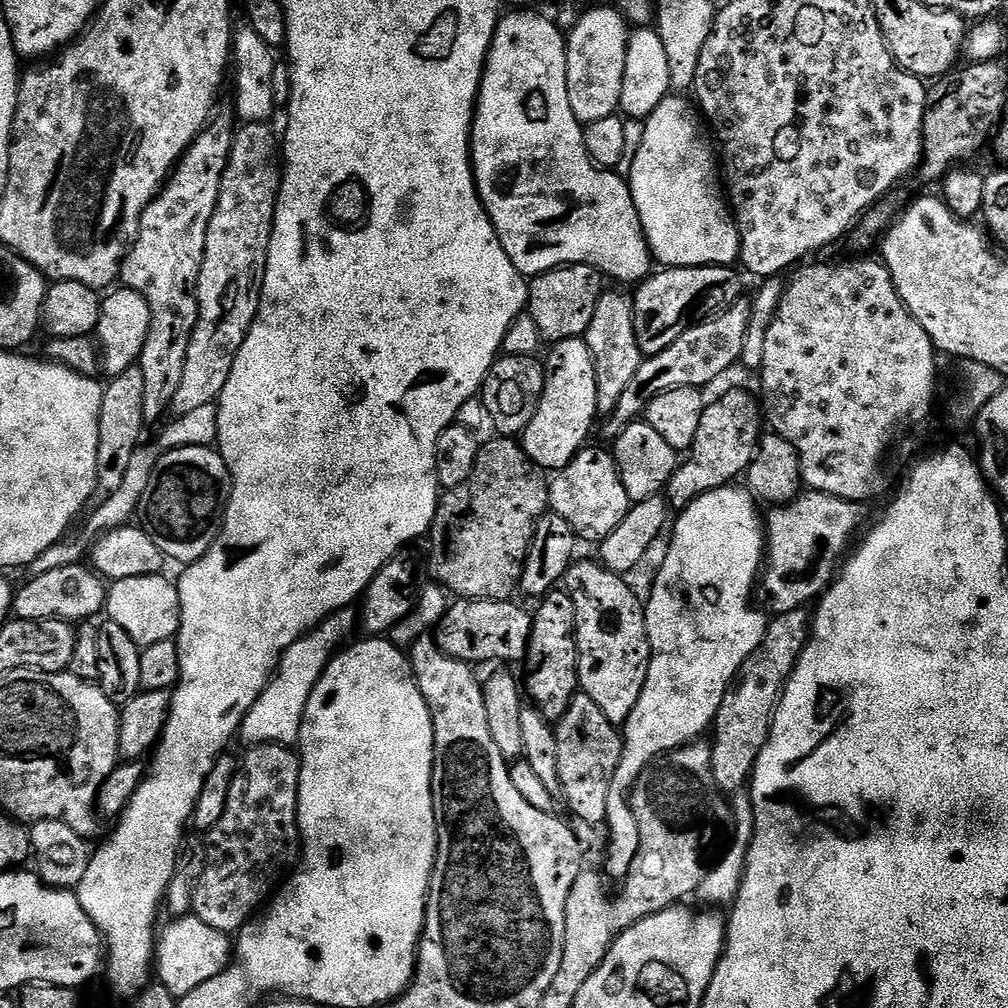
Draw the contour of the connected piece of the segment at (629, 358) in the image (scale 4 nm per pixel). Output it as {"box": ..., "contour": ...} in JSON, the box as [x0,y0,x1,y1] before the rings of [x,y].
{"box":[582,290,646,417],"contour":[[[606,290],[598,298],[598,306],[594,310],[594,318],[590,318],[590,326],[582,337],[590,346],[590,354],[596,363],[596,381],[598,382],[597,413],[601,417],[611,417],[619,399],[626,390],[626,385],[634,374],[638,374],[638,366],[646,359],[638,346],[638,338],[634,334],[634,314],[632,301],[620,292]]]}

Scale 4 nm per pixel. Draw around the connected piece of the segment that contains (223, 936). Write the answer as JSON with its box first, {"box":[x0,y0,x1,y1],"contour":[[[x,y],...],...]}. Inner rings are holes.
{"box":[154,914,234,998],"contour":[[[194,914],[181,916],[171,922],[173,924],[165,928],[163,925],[159,933],[154,949],[154,972],[159,983],[164,984],[172,996],[179,998],[188,996],[190,990],[198,990],[202,982],[210,982],[210,978],[222,974],[233,959],[234,944],[229,933],[206,926],[206,922]]]}

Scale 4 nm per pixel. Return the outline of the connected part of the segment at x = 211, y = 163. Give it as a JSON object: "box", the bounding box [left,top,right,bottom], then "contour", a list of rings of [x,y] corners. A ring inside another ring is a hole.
{"box":[120,119,234,421],"contour":[[[213,119],[208,127],[201,132],[198,139],[188,147],[180,163],[172,170],[168,183],[161,188],[160,193],[146,206],[144,217],[140,223],[140,233],[136,235],[136,242],[128,251],[124,259],[124,266],[120,271],[123,287],[132,288],[148,297],[152,305],[152,326],[148,335],[148,342],[138,361],[142,376],[146,378],[146,410],[145,421],[160,420],[172,407],[172,399],[178,394],[178,386],[182,386],[182,372],[186,370],[186,360],[190,350],[190,340],[200,320],[200,303],[196,297],[198,278],[204,261],[206,250],[206,234],[210,226],[210,218],[214,218],[220,187],[224,171],[230,158],[234,127],[228,120]]]}

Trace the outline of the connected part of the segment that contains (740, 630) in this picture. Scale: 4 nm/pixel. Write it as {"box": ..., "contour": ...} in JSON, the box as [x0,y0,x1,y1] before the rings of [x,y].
{"box":[607,486,769,882],"contour":[[[727,486],[710,490],[703,493],[696,500],[691,501],[683,511],[675,517],[674,523],[670,528],[669,549],[666,555],[666,562],[662,565],[662,570],[658,572],[657,581],[654,582],[653,596],[645,603],[644,617],[646,618],[646,634],[650,638],[650,646],[652,647],[652,660],[648,664],[648,677],[646,678],[646,686],[642,686],[642,694],[638,694],[638,702],[634,706],[634,710],[630,710],[630,718],[622,725],[622,739],[624,741],[624,749],[622,750],[622,758],[618,762],[618,770],[614,770],[614,782],[610,786],[610,802],[608,803],[608,819],[607,827],[612,827],[612,845],[608,848],[608,872],[616,879],[616,882],[623,881],[632,869],[632,863],[637,854],[640,853],[640,831],[634,827],[632,818],[632,806],[630,803],[630,793],[636,784],[636,780],[643,774],[645,768],[652,763],[658,756],[667,756],[669,752],[673,752],[675,748],[683,748],[684,745],[690,744],[701,739],[700,736],[704,731],[713,727],[716,715],[718,714],[718,706],[722,706],[722,698],[726,694],[726,690],[732,684],[732,679],[738,674],[738,670],[746,662],[746,658],[750,658],[750,654],[754,654],[754,650],[758,650],[758,646],[762,642],[762,638],[768,633],[769,617],[763,616],[758,609],[752,608],[752,587],[757,587],[758,577],[762,572],[762,565],[766,555],[766,524],[762,519],[762,512],[758,507],[758,501],[747,487]]]}

